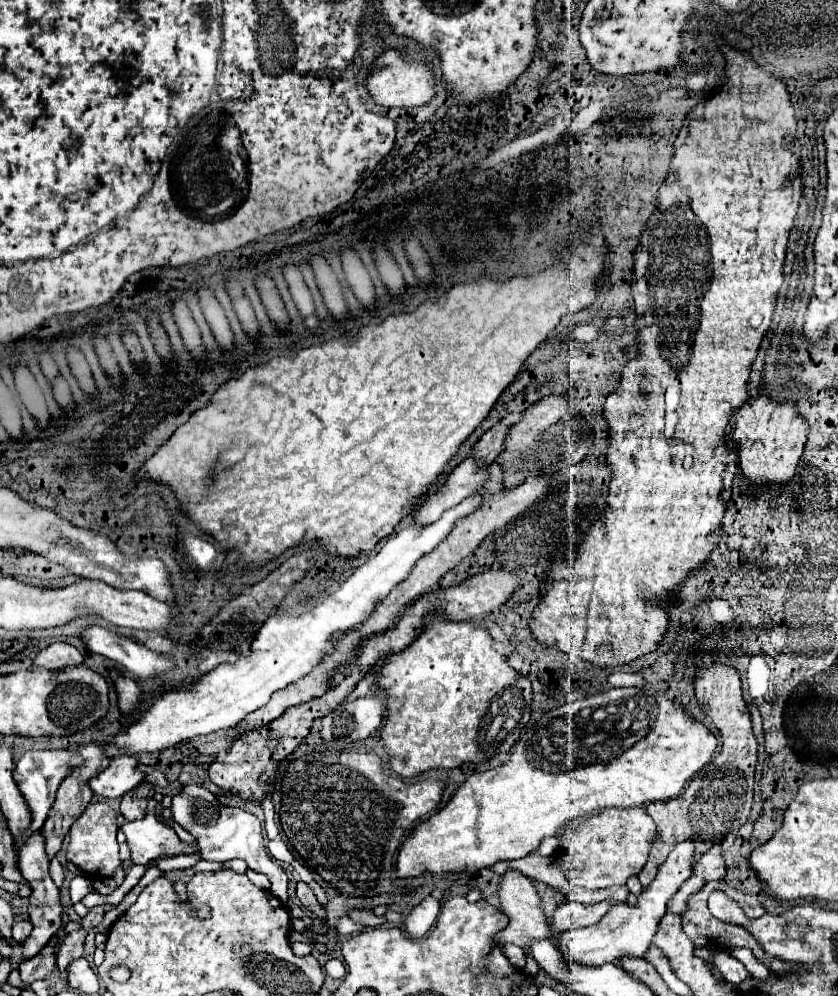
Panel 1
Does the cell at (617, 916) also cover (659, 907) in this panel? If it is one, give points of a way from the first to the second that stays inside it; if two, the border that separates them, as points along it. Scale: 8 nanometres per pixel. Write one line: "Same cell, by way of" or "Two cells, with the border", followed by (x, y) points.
Same cell, by way of (647, 910)

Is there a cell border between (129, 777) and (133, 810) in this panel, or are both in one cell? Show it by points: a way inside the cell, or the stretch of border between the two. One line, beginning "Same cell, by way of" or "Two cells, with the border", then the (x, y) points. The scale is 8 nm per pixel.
Two cells, with the border (121, 797), (123, 797), (123, 794), (126, 794), (127, 792), (134, 790), (142, 781), (144, 781)

